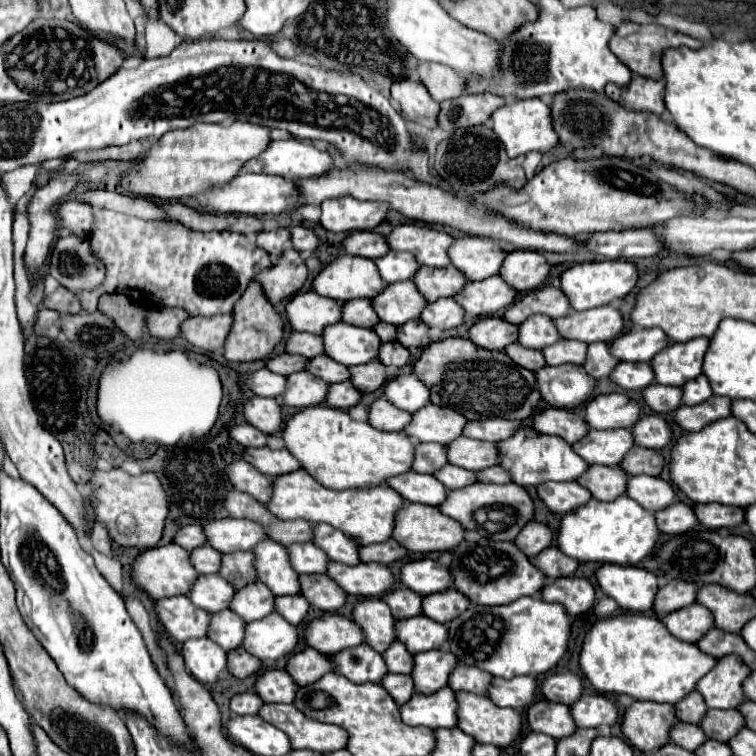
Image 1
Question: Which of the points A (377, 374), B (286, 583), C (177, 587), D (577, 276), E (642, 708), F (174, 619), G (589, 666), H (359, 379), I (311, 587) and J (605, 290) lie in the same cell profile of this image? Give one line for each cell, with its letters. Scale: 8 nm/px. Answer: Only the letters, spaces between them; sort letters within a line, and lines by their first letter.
A H
B
C
D J
E
F
G
I

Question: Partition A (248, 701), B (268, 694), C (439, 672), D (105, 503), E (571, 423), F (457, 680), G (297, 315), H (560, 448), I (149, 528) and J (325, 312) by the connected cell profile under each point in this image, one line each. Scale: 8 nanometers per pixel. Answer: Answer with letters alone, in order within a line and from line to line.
A
B
C
D I
E
F
G J
H

